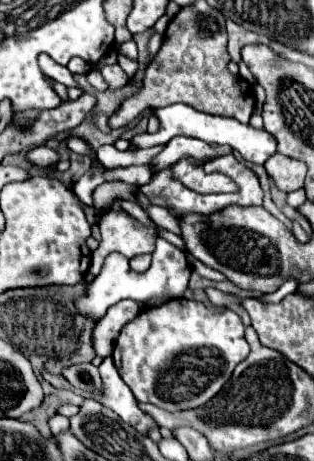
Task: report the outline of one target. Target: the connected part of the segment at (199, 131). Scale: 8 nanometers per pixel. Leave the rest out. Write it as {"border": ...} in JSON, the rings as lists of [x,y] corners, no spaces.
{"border":[[[184,103],[182,105],[170,105],[170,107],[154,109],[154,115],[160,121],[160,129],[154,135],[144,133],[144,135],[138,135],[134,139],[134,143],[140,145],[142,149],[154,147],[154,145],[166,145],[172,137],[186,135],[186,137],[202,139],[208,145],[228,145],[234,151],[238,151],[244,161],[250,161],[250,163],[256,163],[256,165],[264,165],[264,161],[276,153],[276,143],[274,143],[274,137],[270,133],[266,133],[264,129],[254,129],[252,125],[238,123],[236,119],[226,119],[226,117],[214,117],[214,115],[198,113],[196,109],[192,109],[190,105],[184,105]]]}

